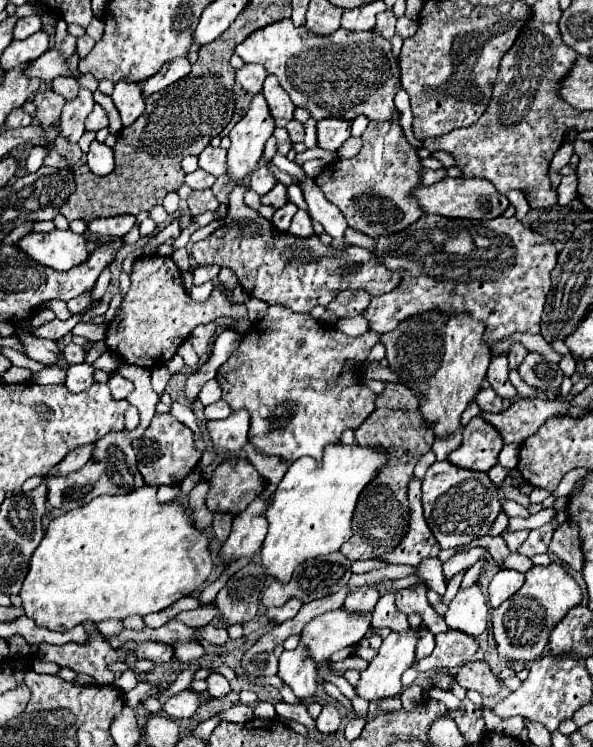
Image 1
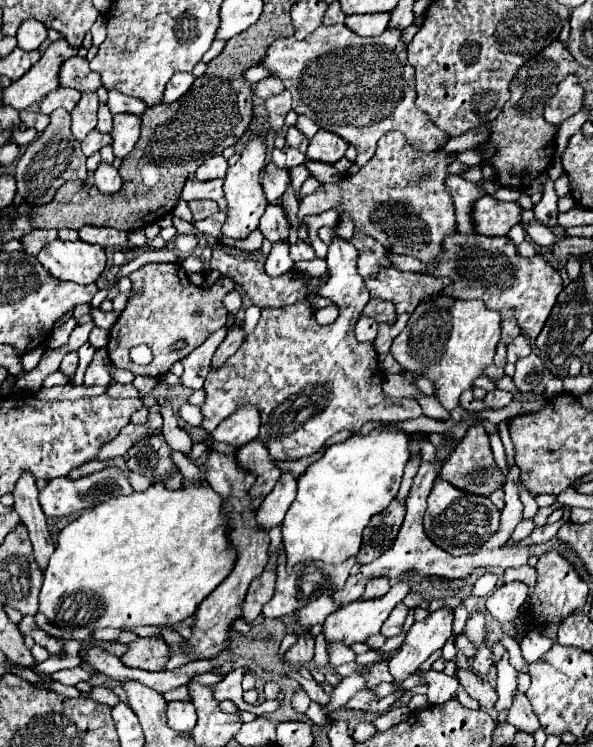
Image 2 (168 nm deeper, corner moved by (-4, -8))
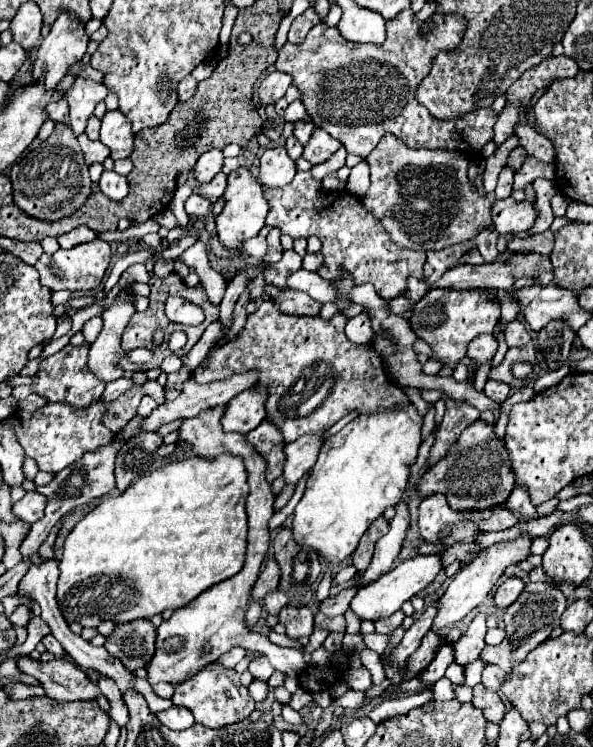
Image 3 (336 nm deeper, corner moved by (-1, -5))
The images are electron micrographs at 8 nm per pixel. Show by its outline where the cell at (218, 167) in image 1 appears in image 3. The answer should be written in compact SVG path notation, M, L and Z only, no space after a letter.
M213 149L209 153L205 153L203 157L199 157L195 169L193 169L193 175L199 183L207 183L211 181L223 167L223 153L219 149Z

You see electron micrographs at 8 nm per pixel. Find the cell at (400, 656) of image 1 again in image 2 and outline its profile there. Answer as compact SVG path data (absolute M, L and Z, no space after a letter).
M444 606L428 614L422 622L414 622L400 652L390 660L390 674L396 682L406 680L436 650L440 650L452 634L454 610Z

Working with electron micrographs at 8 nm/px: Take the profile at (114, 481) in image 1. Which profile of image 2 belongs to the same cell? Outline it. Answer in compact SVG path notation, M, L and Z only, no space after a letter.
M106 468L102 472L96 472L96 474L90 474L86 478L80 478L80 480L68 480L68 478L54 478L48 482L48 486L44 490L40 490L38 494L38 500L40 500L40 508L46 516L50 518L62 518L62 516L70 516L74 512L80 512L80 510L88 510L108 498L114 498L114 496L120 496L120 494L130 494L132 488L130 488L130 482L128 478L124 476L122 470L118 468Z

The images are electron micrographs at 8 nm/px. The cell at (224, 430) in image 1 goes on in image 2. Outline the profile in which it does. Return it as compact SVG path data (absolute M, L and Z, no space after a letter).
M246 404L244 408L238 408L236 412L232 412L232 416L222 420L218 428L212 432L212 438L216 442L240 448L258 436L258 428L260 428L258 408Z

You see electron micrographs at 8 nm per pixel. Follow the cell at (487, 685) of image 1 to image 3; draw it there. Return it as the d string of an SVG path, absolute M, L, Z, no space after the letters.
M483 683L473 687L473 705L485 713L485 719L491 723L499 723L505 715L505 705L499 693L487 689Z

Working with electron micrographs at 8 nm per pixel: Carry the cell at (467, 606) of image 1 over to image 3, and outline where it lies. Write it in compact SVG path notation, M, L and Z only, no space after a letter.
M487 663L485 669L483 669L483 685L493 689L493 691L499 691L499 687L503 685L503 679L505 679L505 673L503 669L499 669L497 665L493 663Z

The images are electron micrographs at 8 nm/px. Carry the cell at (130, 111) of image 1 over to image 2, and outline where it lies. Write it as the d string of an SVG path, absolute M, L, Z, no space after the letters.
M116 114L112 128L112 148L116 158L126 158L140 136L140 118L134 114Z

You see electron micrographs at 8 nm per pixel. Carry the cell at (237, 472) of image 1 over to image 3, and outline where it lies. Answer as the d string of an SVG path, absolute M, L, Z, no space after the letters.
M263 421L257 429L249 431L245 435L245 439L267 461L267 471L265 471L267 483L273 483L277 477L281 477L285 453L283 453L283 441L281 441L281 435L277 433L277 429L273 429L273 425L269 425L269 421Z

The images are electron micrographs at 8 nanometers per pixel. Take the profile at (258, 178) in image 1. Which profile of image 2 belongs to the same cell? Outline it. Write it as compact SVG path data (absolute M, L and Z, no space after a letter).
M274 162L264 166L262 188L264 188L270 204L276 204L276 200L280 200L280 196L284 194L288 184L290 184L290 172L286 168L278 168Z

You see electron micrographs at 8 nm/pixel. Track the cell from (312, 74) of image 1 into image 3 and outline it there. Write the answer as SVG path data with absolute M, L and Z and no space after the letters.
M405 9L401 11L395 19L387 21L387 39L381 45L375 43L353 43L341 37L337 27L327 27L325 23L315 25L307 39L301 45L285 43L279 49L279 57L275 61L275 69L283 71L293 77L293 85L301 91L301 101L313 121L315 127L325 129L329 135L333 135L337 141L343 143L347 153L353 153L357 157L367 157L379 143L379 139L385 133L393 133L401 137L409 147L415 149L457 149L469 155L479 157L479 149L493 139L493 123L497 121L497 115L493 109L479 109L473 111L461 119L453 121L439 121L435 119L423 105L417 103L415 99L415 89L421 83L421 79L429 73L431 69L431 59L445 49L455 49L461 41L465 21L461 17L449 17L449 15L437 15L433 19L435 27L433 31L425 37L419 35L421 23L413 19L413 11Z

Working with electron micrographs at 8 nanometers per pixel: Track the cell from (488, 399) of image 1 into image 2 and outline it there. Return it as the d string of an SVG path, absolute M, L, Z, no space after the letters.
M496 388L496 390L492 390L492 392L486 394L484 402L490 404L490 406L494 406L494 408L504 408L504 406L508 406L512 402L512 398L514 398L512 392L504 392L504 390Z

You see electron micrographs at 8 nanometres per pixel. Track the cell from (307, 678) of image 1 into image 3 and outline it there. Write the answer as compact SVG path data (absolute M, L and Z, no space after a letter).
M287 605L279 613L279 623L285 625L287 637L291 637L291 639L309 637L313 633L313 613L307 607Z

